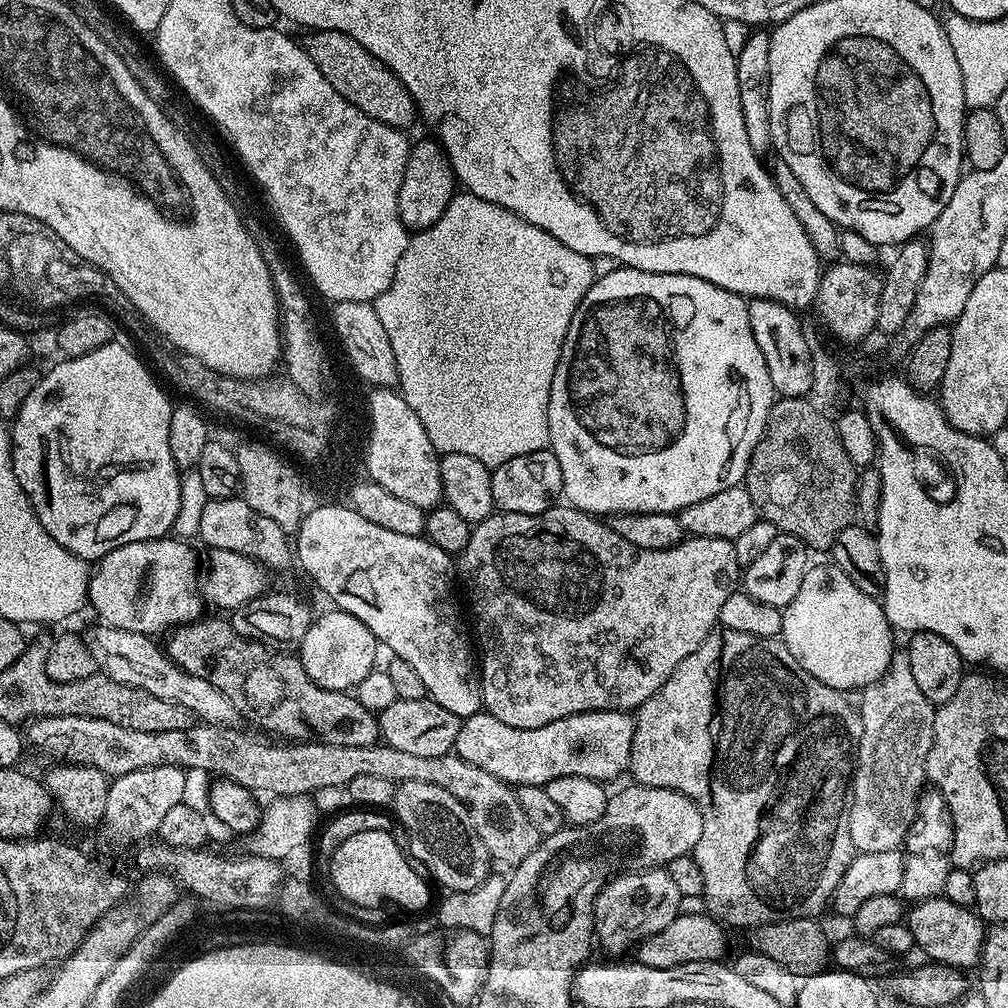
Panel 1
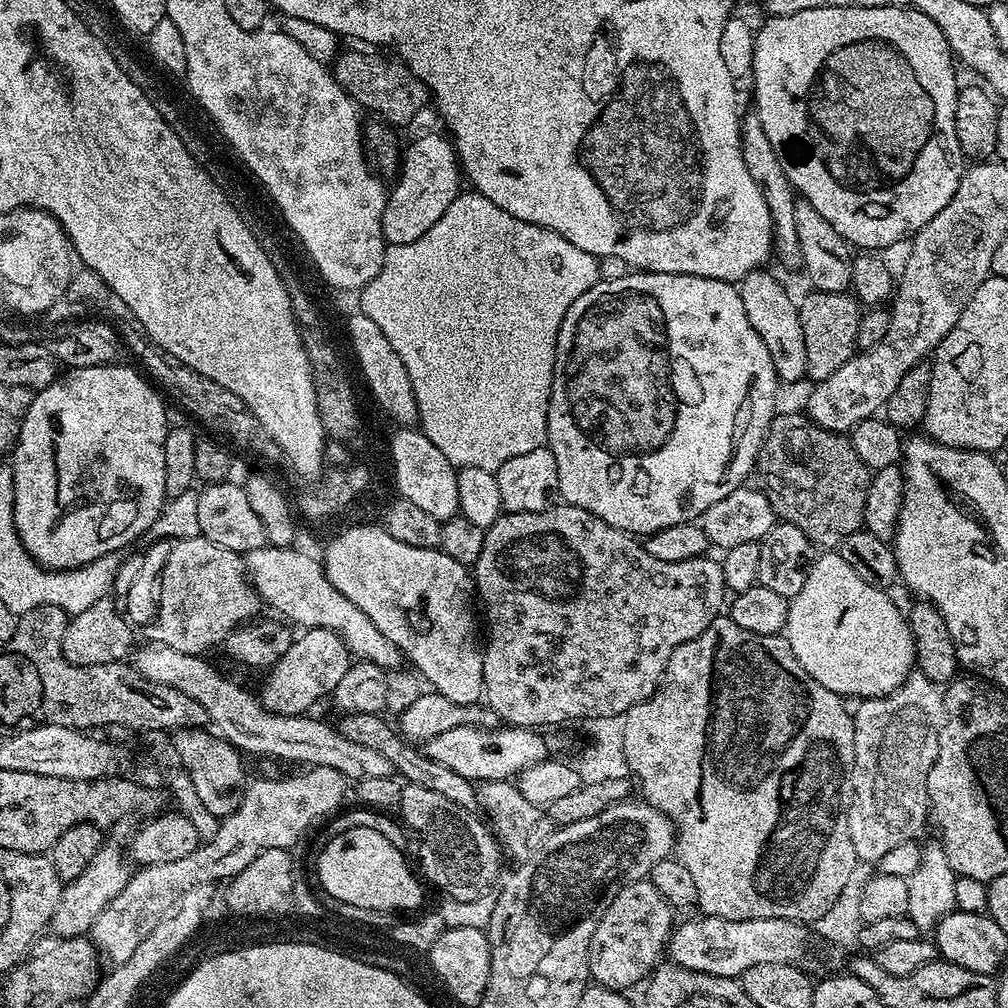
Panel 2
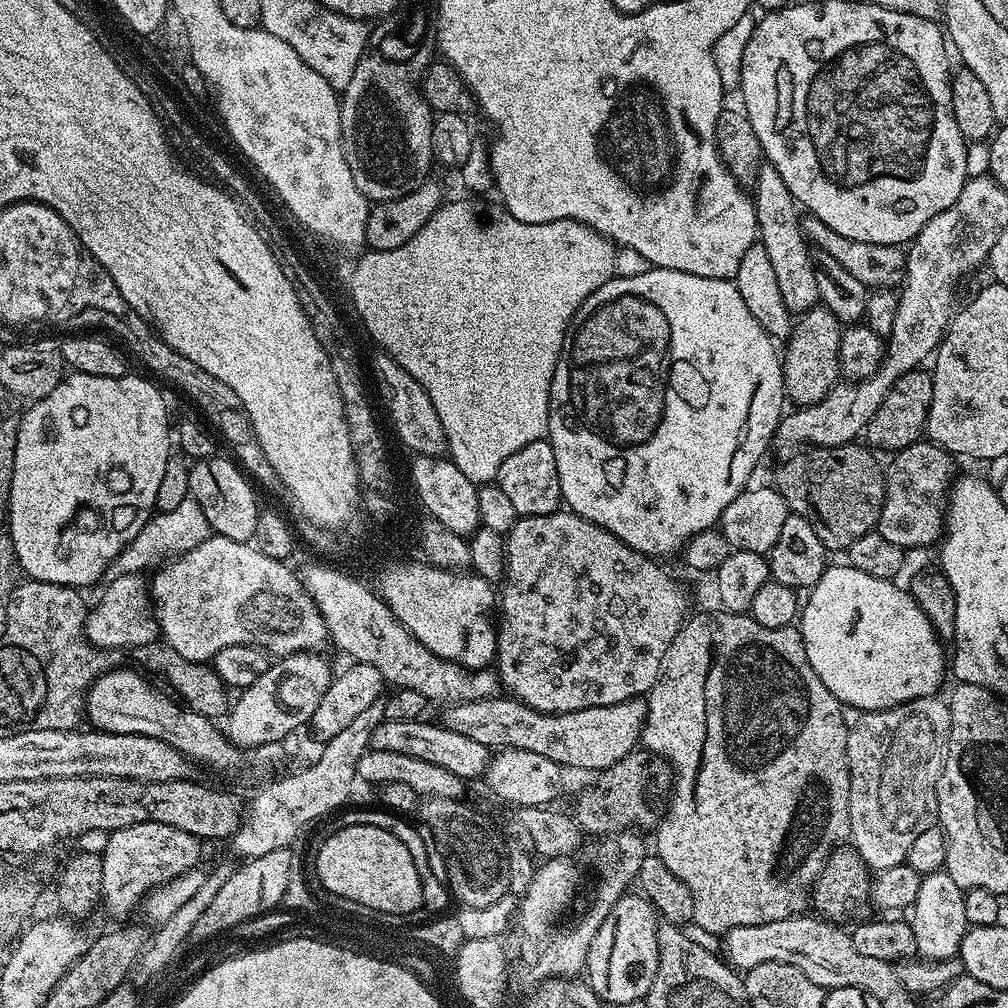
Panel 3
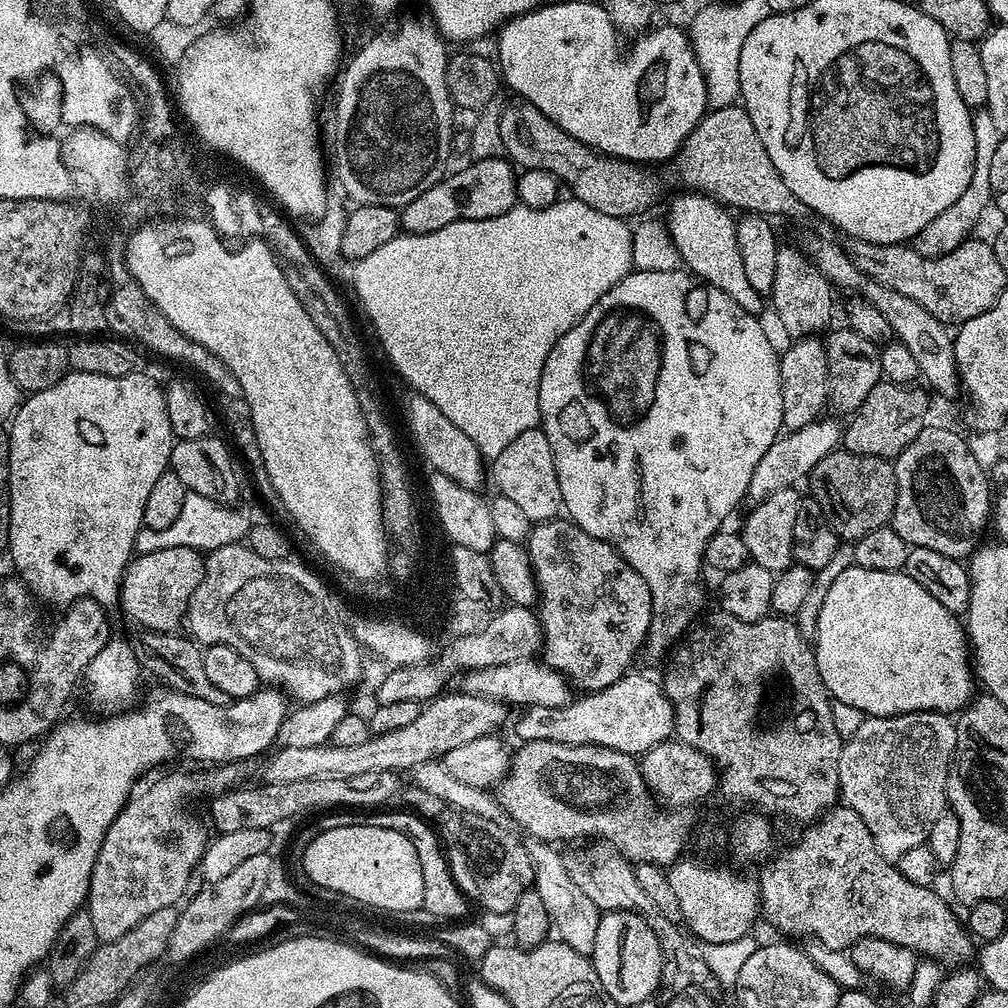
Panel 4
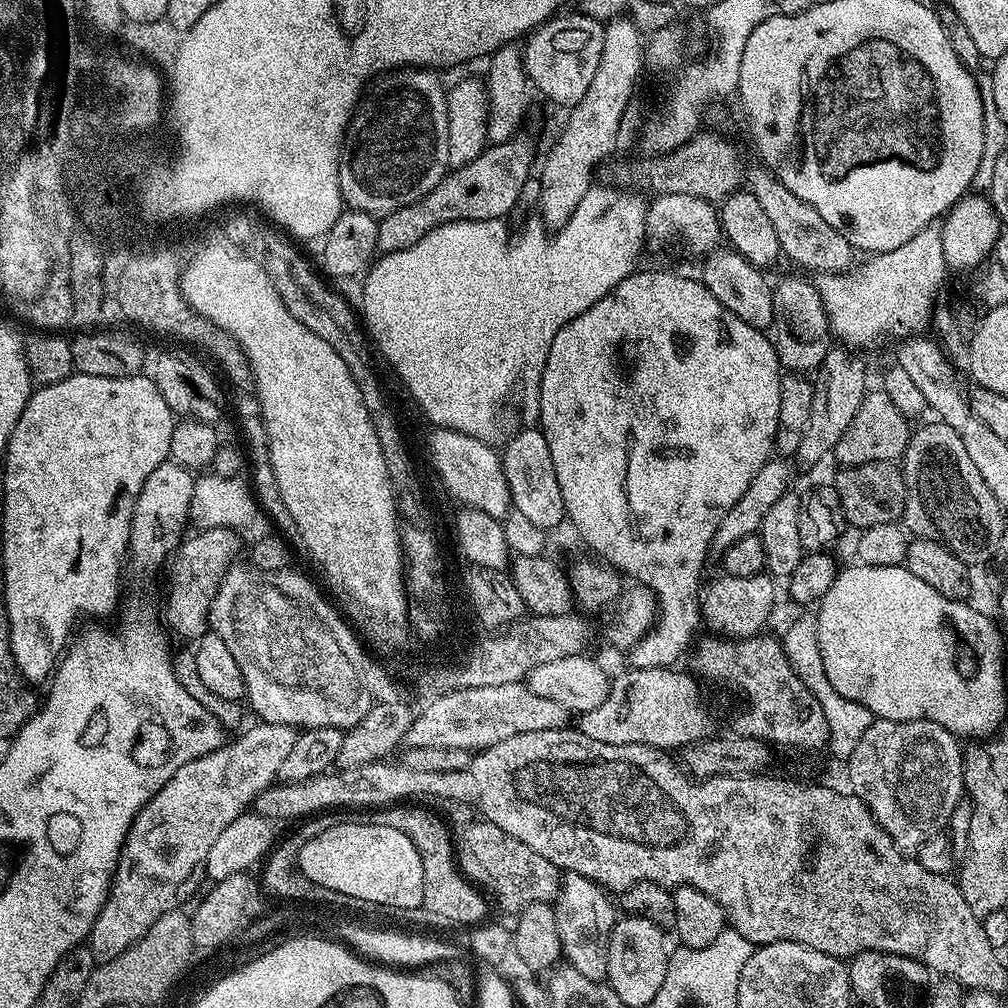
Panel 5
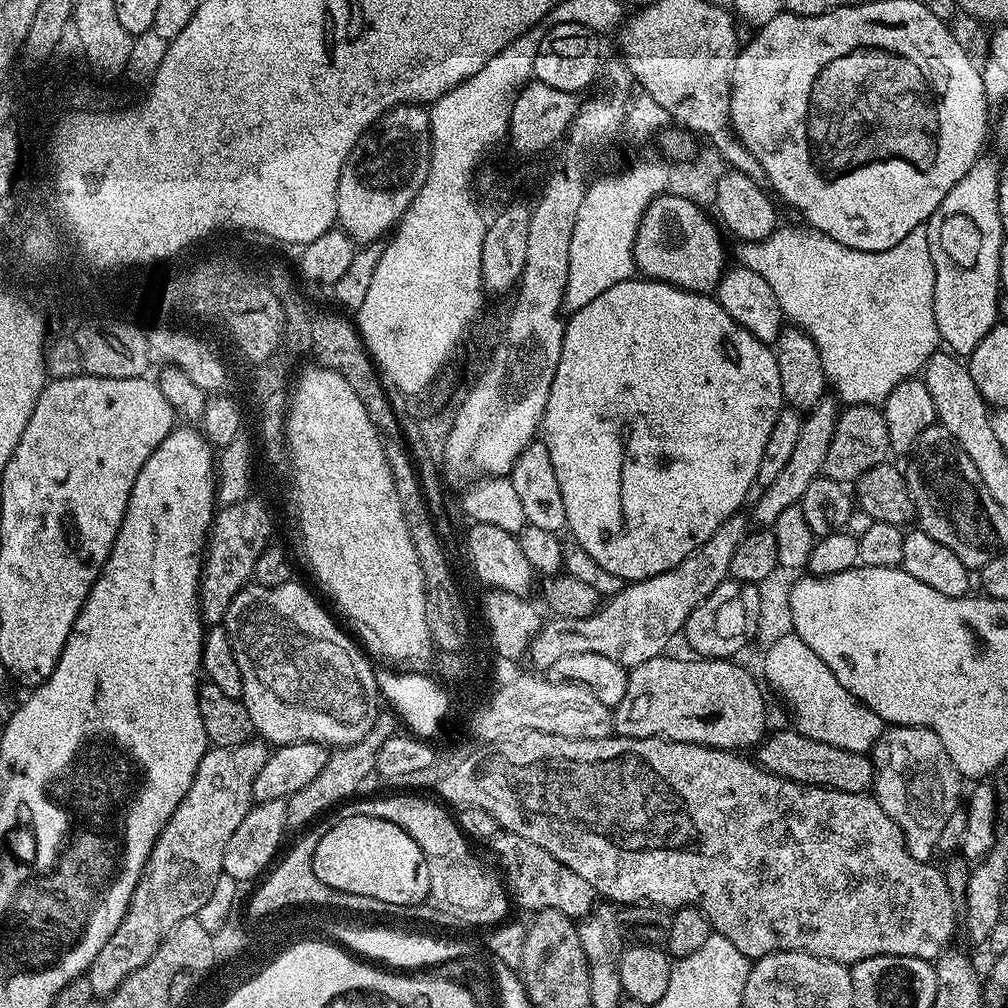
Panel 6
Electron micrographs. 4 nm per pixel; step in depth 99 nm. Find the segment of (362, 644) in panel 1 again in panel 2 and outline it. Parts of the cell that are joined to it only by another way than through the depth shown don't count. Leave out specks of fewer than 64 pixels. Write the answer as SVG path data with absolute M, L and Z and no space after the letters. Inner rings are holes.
M325 628L301 631L293 639L290 650L273 664L264 685L258 691L258 699L267 712L282 716L303 716L313 711L320 699L331 697L332 691L342 682L342 674L350 666L350 653L337 632Z

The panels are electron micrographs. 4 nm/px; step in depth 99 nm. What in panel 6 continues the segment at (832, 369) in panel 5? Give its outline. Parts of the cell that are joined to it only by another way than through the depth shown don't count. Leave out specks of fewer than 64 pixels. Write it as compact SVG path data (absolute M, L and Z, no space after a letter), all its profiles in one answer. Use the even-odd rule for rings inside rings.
M825 398L814 406L812 411L807 413L802 419L802 434L798 434L798 442L794 445L794 451L789 460L786 461L786 467L759 493L761 496L756 500L756 509L750 512L751 519L756 520L757 525L771 526L775 524L778 514L786 510L786 506L799 504L802 494L806 494L806 486L814 482L814 478L821 475L824 463L826 462L826 450L830 450L830 438L834 438L834 430L838 419L837 401L832 398Z

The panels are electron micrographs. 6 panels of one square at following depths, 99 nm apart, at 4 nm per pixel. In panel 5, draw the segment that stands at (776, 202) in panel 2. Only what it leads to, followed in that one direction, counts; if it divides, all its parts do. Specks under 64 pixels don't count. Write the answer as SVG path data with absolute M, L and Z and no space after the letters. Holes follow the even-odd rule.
M784 276L780 281L775 281L772 289L772 301L774 302L774 314L772 315L772 327L770 339L776 348L780 359L780 367L788 374L812 374L820 367L822 358L834 347L834 337L828 327L828 316L824 313L824 303L820 298L817 285L800 276Z

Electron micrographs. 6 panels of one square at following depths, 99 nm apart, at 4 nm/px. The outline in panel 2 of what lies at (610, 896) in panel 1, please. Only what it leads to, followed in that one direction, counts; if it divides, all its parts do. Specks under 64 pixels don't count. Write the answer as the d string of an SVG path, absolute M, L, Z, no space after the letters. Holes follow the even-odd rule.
M645 878L627 884L608 904L590 946L590 977L599 987L629 990L636 983L647 981L661 963L668 938L674 927L674 910Z

